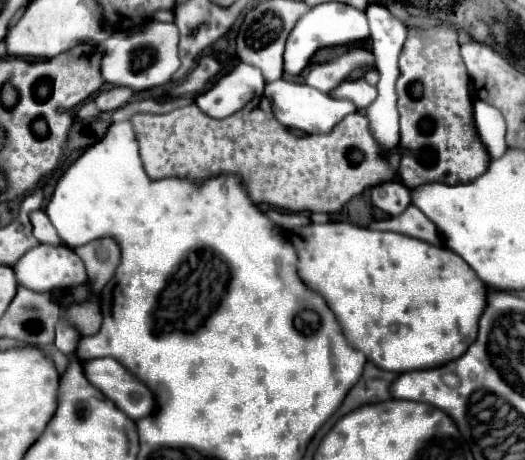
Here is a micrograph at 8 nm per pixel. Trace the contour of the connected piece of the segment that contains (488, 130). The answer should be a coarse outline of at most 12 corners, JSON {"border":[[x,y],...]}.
{"border":[[474,101],[474,125],[490,161],[502,157],[506,123],[498,109]]}

